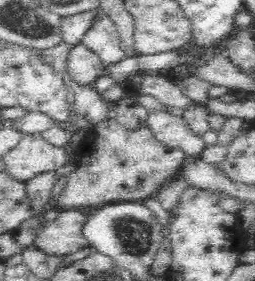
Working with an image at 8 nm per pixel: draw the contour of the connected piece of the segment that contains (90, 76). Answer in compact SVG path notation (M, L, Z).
M82 41L71 45L66 61L66 71L78 84L92 86L101 74L102 63L99 55Z

